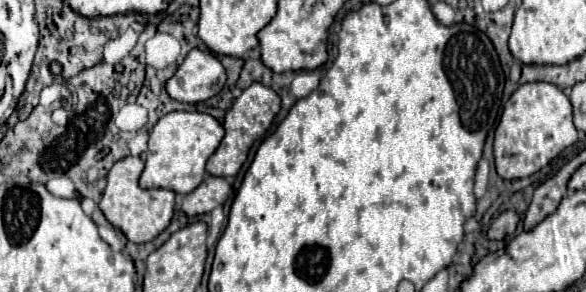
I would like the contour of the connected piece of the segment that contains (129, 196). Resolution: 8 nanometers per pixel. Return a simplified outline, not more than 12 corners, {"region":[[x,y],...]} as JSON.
{"region":[[141,157],[107,173],[99,203],[131,243],[153,241],[171,221],[175,193],[141,189]]}

